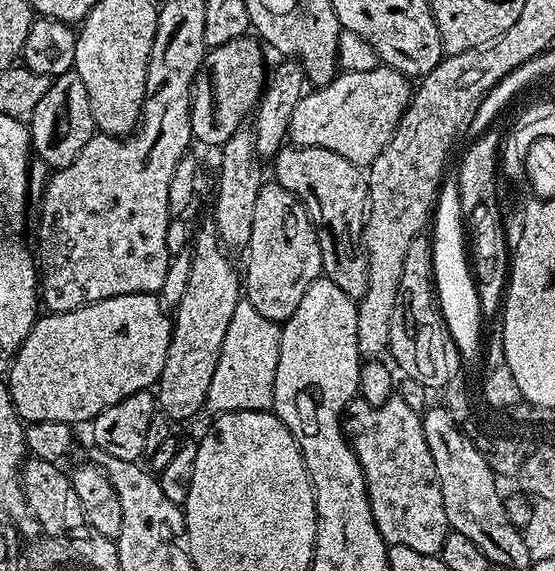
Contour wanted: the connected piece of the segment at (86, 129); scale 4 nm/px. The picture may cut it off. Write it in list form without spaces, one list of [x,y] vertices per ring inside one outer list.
[[[75,69],[66,70],[51,79],[45,96],[37,104],[29,123],[31,144],[36,155],[39,154],[42,165],[52,171],[73,164],[73,160],[89,144],[89,140],[97,132],[93,112],[89,108],[89,92],[85,92],[85,84]]]

